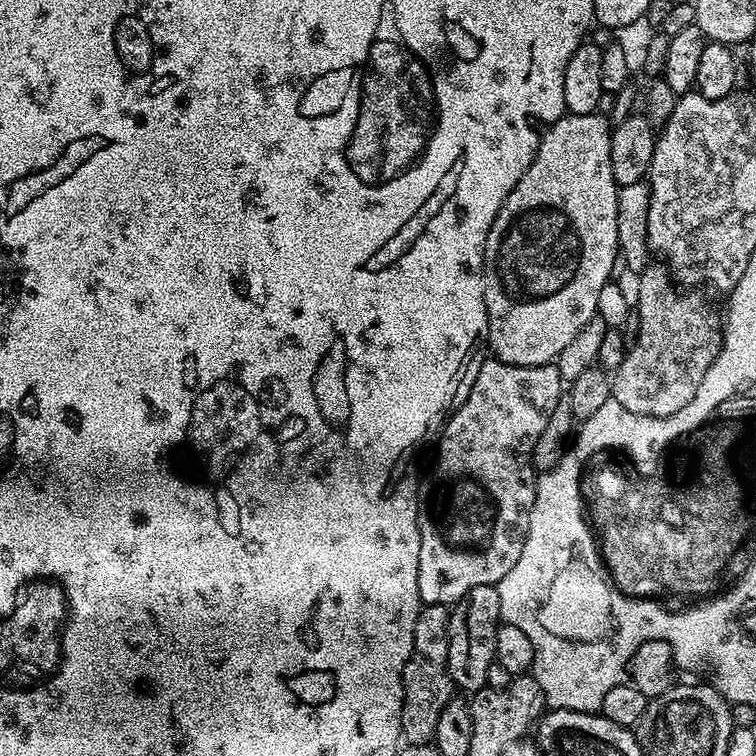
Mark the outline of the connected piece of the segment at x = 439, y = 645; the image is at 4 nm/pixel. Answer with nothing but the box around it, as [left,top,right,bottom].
[401,604,454,746]

